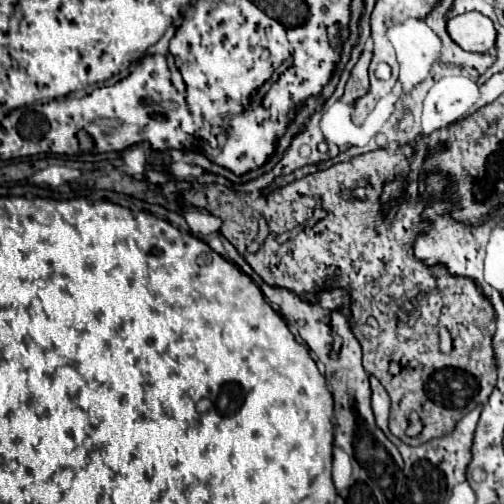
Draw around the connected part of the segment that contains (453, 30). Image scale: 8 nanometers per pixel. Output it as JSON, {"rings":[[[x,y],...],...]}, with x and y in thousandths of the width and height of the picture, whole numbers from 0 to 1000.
{"rings":[[[927,24],[895,36],[887,44],[887,63],[927,103],[962,107],[982,95],[986,79],[986,60],[978,44],[954,24]]]}

